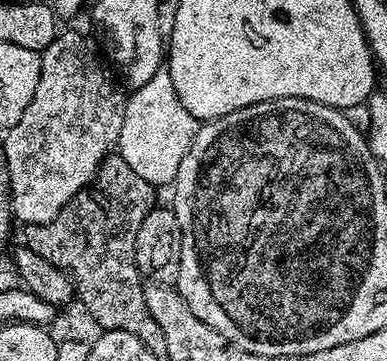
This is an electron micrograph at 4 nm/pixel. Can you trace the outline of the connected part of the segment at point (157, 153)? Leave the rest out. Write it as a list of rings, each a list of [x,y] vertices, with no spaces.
[[[164,66],[145,82],[145,86],[134,89],[126,97],[123,109],[123,125],[117,145],[118,155],[129,162],[129,167],[145,182],[156,186],[174,185],[177,170],[181,170],[181,162],[185,154],[189,154],[189,146],[193,146],[195,136],[201,127],[200,121],[181,106],[177,92],[173,90],[173,80],[169,70]]]

